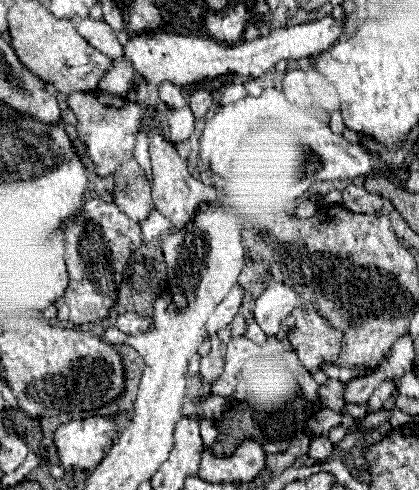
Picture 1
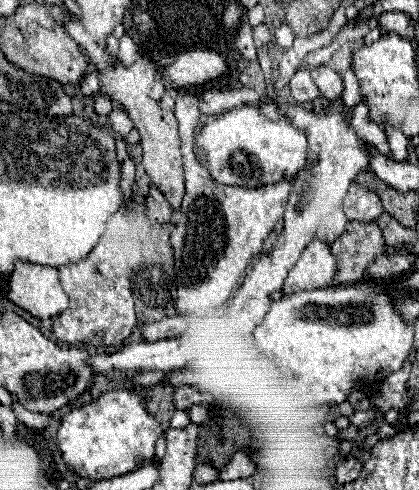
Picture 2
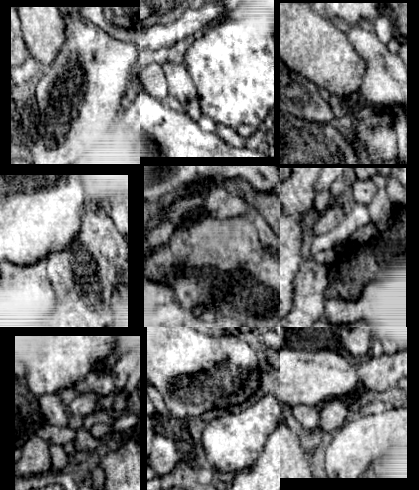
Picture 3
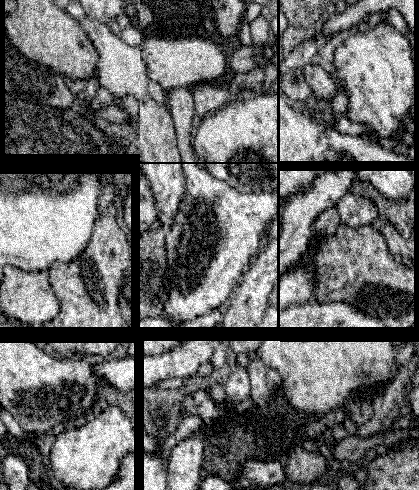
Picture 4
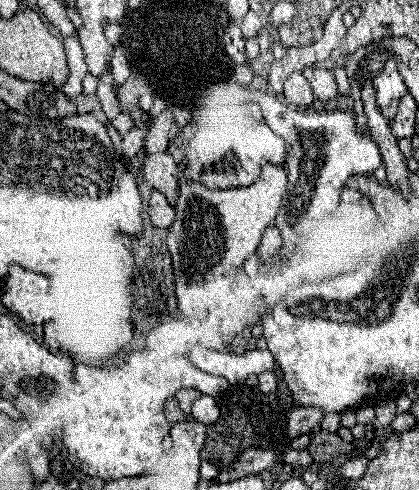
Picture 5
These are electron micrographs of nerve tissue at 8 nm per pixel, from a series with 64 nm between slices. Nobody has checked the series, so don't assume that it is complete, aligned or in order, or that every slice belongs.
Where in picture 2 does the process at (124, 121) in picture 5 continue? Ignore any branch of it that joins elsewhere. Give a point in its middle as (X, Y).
(119, 121)

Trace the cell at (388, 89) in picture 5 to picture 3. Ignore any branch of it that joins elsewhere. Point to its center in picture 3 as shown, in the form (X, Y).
(237, 65)

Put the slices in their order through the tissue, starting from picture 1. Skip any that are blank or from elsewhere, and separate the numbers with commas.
1, 3, 4, 2, 5

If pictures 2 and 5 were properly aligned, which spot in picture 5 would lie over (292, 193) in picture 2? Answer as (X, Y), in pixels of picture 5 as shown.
(285, 197)

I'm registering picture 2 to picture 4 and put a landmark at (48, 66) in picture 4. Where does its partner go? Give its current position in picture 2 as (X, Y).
(44, 75)

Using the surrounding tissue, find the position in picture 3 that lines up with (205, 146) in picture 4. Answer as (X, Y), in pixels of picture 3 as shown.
(335, 463)

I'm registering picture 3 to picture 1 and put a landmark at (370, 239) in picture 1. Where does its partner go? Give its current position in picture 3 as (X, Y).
(234, 241)

